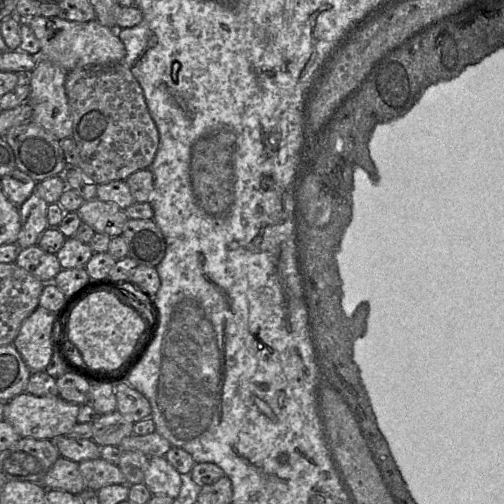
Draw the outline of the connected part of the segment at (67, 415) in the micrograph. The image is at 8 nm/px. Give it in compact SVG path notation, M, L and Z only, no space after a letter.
M26 391L5 403L4 420L22 437L55 440L66 436L77 424L80 405L70 403L60 396L35 396Z

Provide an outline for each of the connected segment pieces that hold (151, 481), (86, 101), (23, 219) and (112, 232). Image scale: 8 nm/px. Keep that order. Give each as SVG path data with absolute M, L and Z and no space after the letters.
M164 456L149 458L143 483L153 495L168 496L176 500L185 480L186 477L182 476Z
M122 63L77 68L65 79L72 115L72 136L80 152L78 168L96 185L126 180L152 164L159 132L139 82Z
M35 191L19 206L21 229L16 242L19 248L37 245L42 233L49 227L48 205Z
M97 198L84 201L76 212L82 222L88 224L95 233L105 234L110 238L122 236L125 224L129 220L126 211L117 204Z

